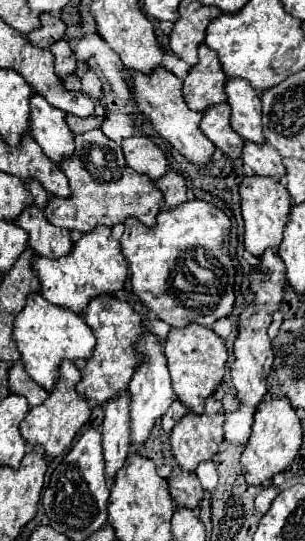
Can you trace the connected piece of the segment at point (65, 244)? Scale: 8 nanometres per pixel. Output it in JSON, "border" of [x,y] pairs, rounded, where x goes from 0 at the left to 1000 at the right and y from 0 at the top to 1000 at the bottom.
{"border":[[[98,335],[85,349],[105,357],[111,379],[92,383],[79,397],[52,405],[52,416],[66,416],[92,431],[92,449],[125,471],[164,479],[223,471],[223,464],[236,464],[230,427],[203,420],[177,420],[144,405],[144,383],[157,379],[164,360],[144,353],[144,346],[125,335]]]}

